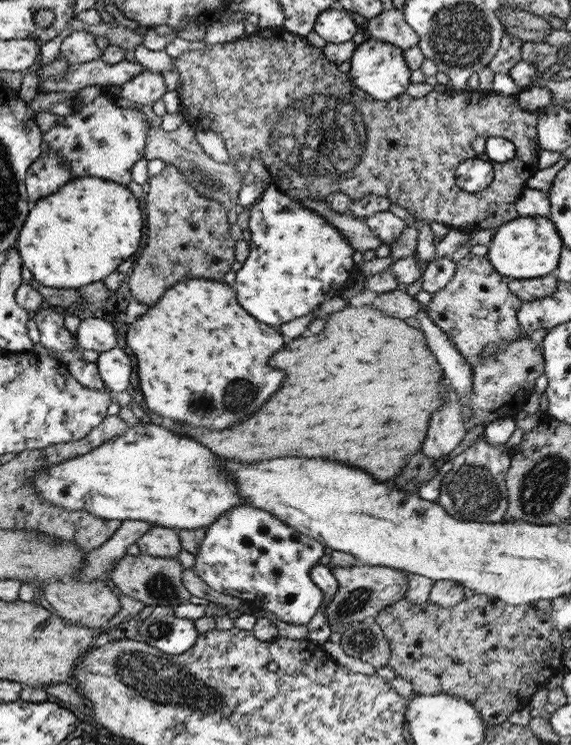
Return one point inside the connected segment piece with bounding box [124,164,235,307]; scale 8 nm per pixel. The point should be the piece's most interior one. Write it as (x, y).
(186, 236)

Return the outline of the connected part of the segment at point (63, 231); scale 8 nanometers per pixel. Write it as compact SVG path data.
M83 176L63 184L29 210L16 244L22 266L39 284L76 289L103 280L129 258L141 242L141 210L127 187L110 180Z

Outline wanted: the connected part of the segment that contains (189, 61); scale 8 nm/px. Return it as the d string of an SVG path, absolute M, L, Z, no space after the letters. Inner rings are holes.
M279 24L262 25L254 32L247 36L235 39L225 43L217 43L207 45L203 49L186 51L172 59L181 88L178 88L179 95L179 114L183 116L184 122L189 124L191 128L201 130L209 130L213 134L219 136L227 151L228 158L234 162L236 160L259 158L262 160L266 173L269 174L270 182L276 186L276 189L286 194L293 202L300 203L301 200L319 200L332 193L343 193L349 199L355 201L367 196L375 194L384 197L390 204L395 204L405 209L409 214L413 214L419 218L429 222L441 223L444 226L457 229L462 233L471 234L477 230L487 230L495 228L513 220L517 217L515 211L516 200L520 197L521 191L524 189L525 181L537 168L538 145L536 144L535 125L537 122L537 111L521 110L516 102L516 96L502 96L495 93L485 93L481 90L462 91L459 89L447 89L444 92L429 92L421 98L412 98L406 93L389 101L377 101L365 92L355 88L353 82L349 79L348 73L341 72L337 69L337 65L329 63L323 56L322 49L313 47L303 37L292 35L287 32ZM477 137L499 137L509 140L515 147L515 156L507 162L494 162L492 164L492 181L483 189L477 192L465 192L461 190L454 179L454 170L456 166L467 159L480 158L473 150L471 150L471 142Z

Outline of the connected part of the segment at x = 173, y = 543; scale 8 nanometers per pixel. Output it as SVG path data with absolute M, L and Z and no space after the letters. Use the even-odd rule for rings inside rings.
M153 526L140 535L135 544L139 547L140 553L159 558L176 558L180 551L179 542L176 530Z

